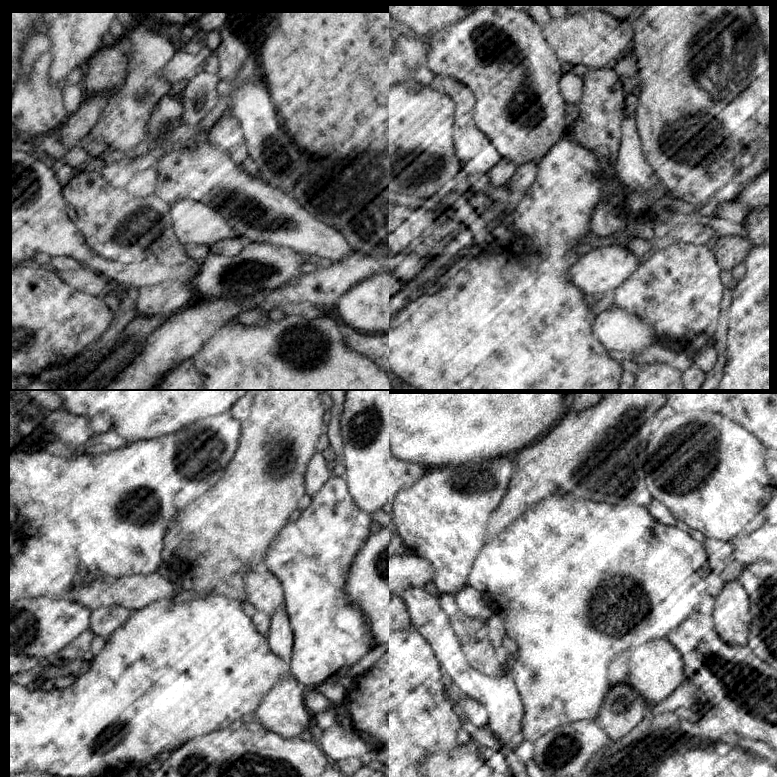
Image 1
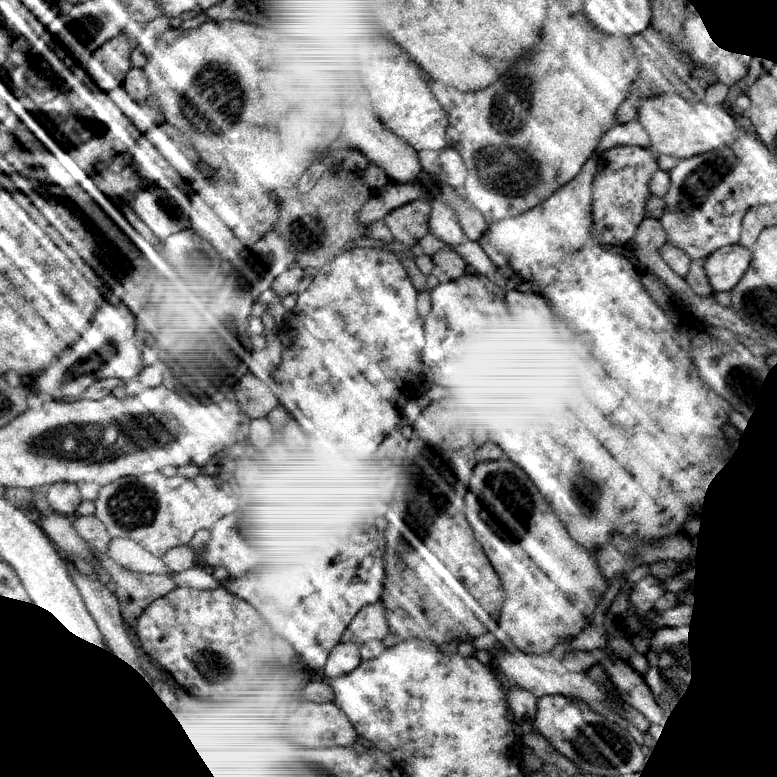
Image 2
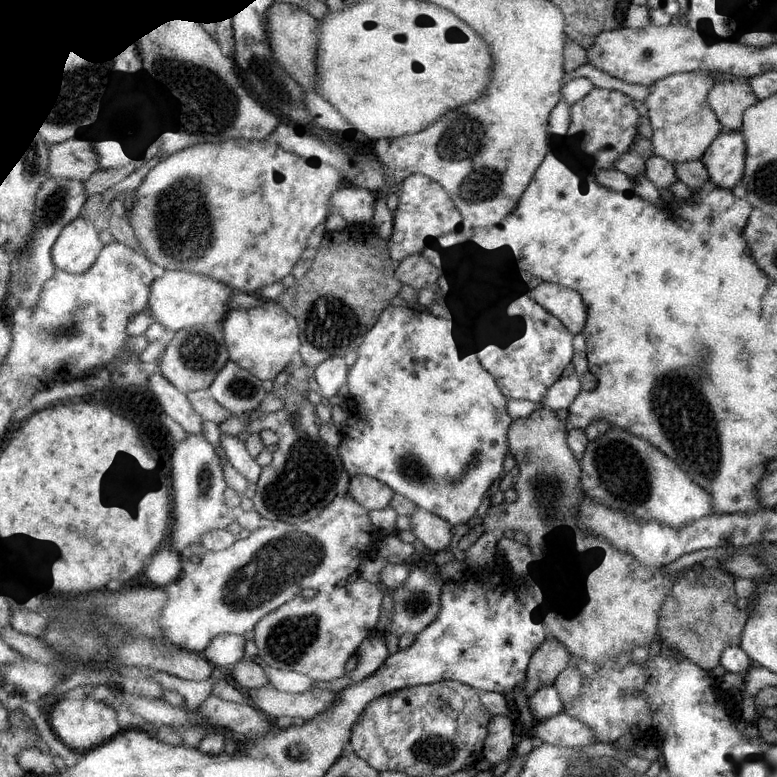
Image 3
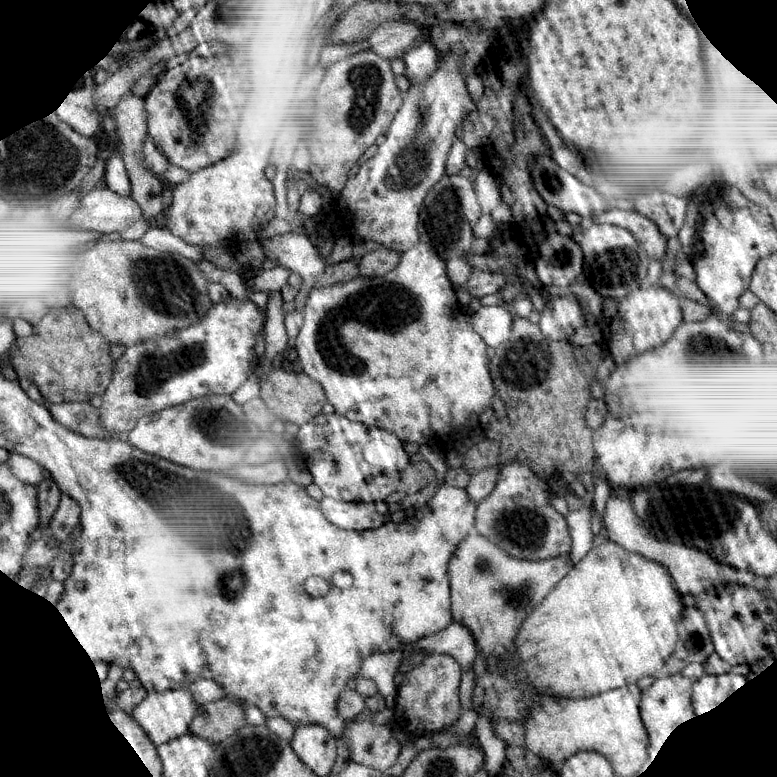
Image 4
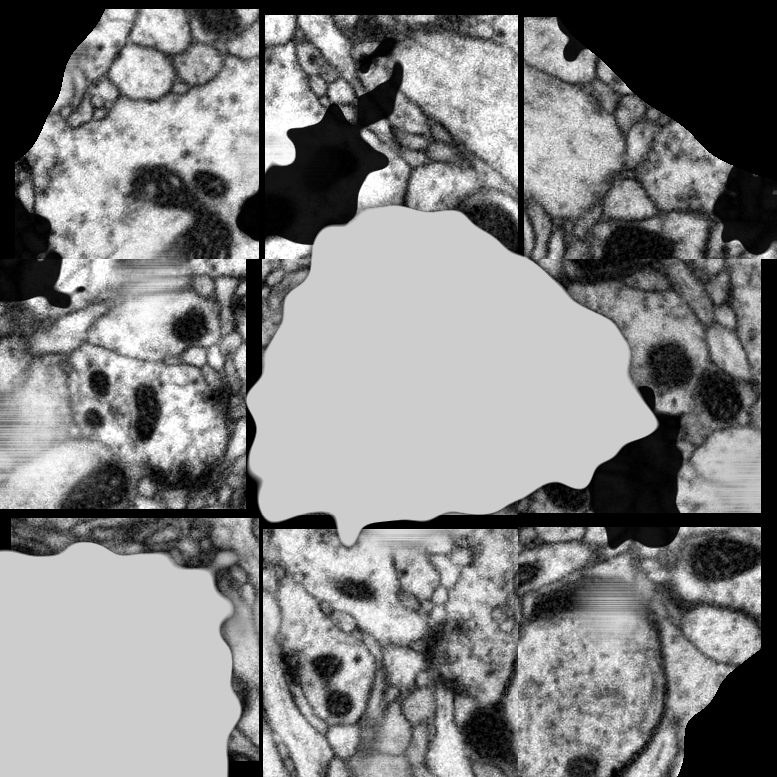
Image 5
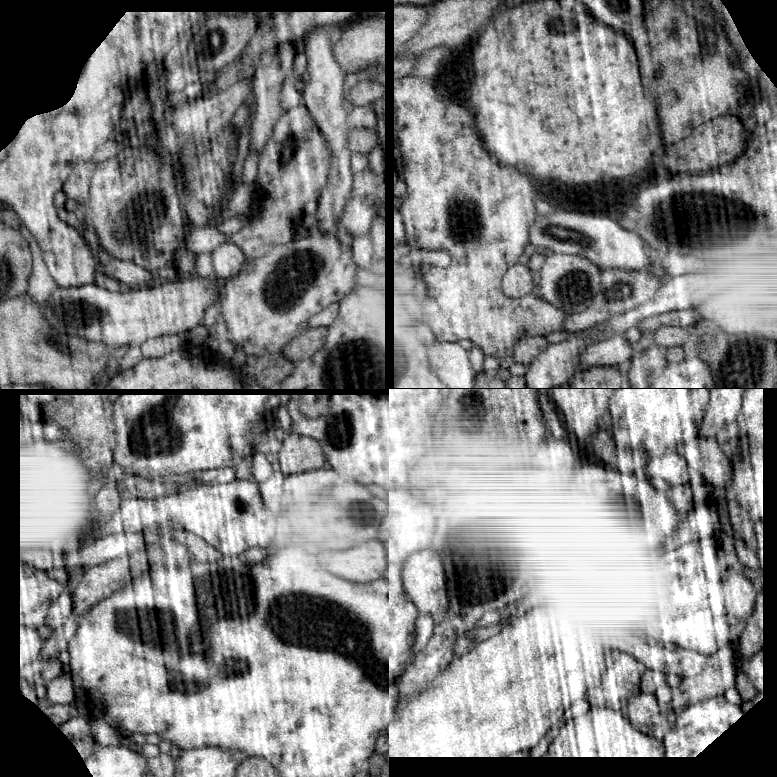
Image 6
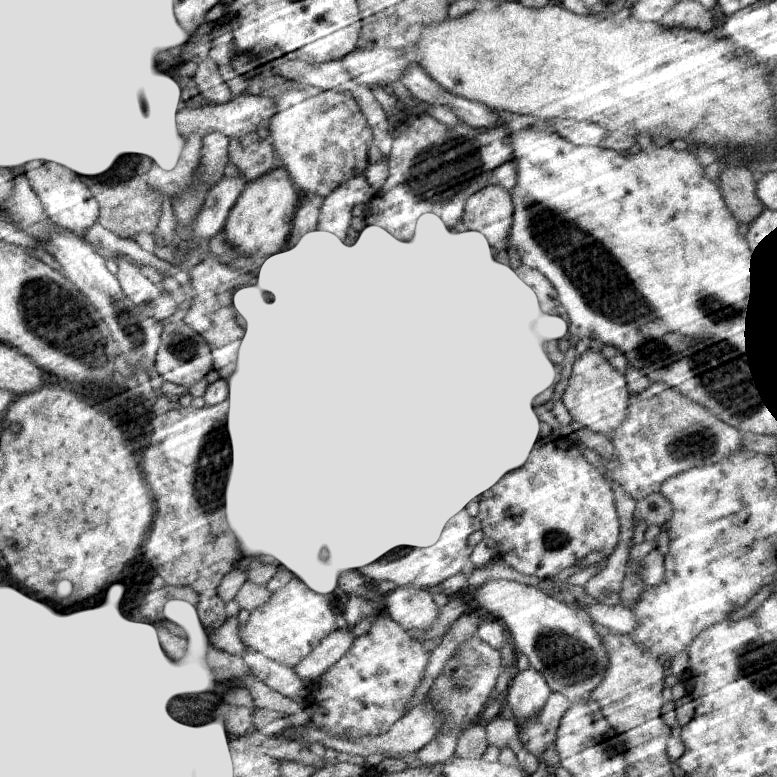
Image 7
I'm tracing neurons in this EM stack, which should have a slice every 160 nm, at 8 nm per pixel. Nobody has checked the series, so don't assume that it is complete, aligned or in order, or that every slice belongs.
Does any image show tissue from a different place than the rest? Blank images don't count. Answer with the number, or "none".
none

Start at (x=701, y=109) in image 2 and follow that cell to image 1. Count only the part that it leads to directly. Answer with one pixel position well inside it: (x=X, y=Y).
(x=593, y=38)

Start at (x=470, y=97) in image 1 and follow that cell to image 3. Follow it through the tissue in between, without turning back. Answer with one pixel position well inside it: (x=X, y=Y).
(x=729, y=100)

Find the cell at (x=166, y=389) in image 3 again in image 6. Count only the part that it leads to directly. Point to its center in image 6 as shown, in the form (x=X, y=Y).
(x=619, y=290)

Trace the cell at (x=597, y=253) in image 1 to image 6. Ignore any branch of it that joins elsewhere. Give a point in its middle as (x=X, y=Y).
(x=368, y=561)

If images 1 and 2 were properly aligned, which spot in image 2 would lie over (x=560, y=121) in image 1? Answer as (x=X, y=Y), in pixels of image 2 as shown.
(x=649, y=210)

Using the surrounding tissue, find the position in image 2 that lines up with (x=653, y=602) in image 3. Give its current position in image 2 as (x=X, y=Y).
(x=477, y=627)

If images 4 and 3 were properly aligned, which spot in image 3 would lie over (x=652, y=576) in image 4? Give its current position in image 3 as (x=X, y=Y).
(x=359, y=77)

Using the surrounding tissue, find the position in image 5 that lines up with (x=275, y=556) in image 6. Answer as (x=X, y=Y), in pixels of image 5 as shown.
(x=224, y=267)

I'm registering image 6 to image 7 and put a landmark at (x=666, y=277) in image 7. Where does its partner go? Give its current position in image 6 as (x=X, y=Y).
(x=273, y=661)

